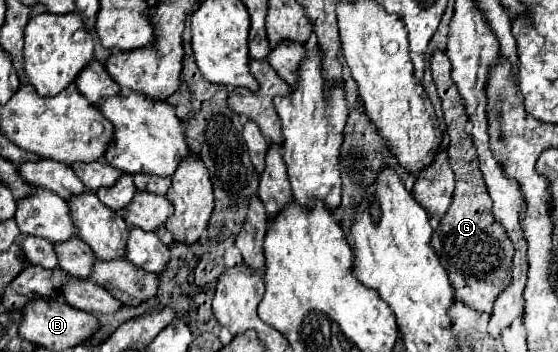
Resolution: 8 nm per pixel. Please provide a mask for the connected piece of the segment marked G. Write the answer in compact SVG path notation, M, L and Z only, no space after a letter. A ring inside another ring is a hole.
M435 51L431 55L431 75L437 85L437 93L443 101L443 115L445 115L445 125L449 133L447 157L455 173L455 191L453 191L453 201L445 217L439 221L439 227L433 231L431 245L441 265L447 269L449 281L455 289L455 299L463 301L475 311L491 313L495 297L511 281L511 255L515 249L507 233L503 231L503 227L493 219L491 197L487 193L483 175L479 171L473 141L467 133L469 119L463 107L463 99L455 83L451 81L449 71L451 71L451 63L447 59L447 53Z

